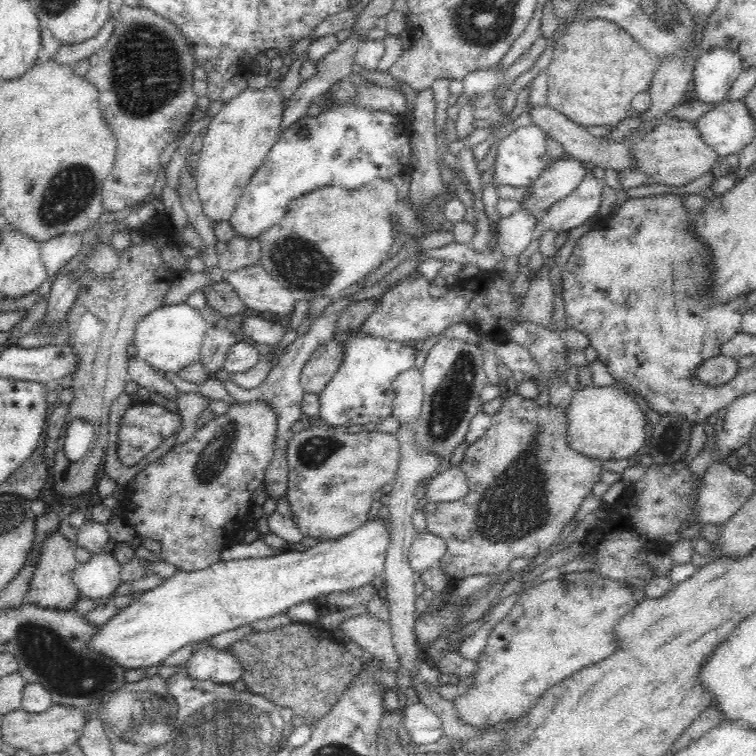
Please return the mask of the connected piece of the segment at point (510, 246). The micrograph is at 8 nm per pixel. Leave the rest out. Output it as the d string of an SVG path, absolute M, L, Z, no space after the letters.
M521 206L510 216L501 217L496 230L498 252L502 252L505 258L522 254L533 239L533 230L538 219L534 212L528 212Z

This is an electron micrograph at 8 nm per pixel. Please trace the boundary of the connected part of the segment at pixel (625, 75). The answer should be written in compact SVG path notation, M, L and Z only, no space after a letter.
M600 17L581 18L557 40L553 57L546 68L549 81L547 105L583 127L614 126L627 118L635 96L648 90L660 63L661 59L644 50L628 31L614 21Z

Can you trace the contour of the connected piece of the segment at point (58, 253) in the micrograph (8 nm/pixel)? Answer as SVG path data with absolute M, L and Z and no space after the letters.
M62 233L41 244L40 259L53 284L63 275L60 270L64 265L78 254L81 244L82 233Z

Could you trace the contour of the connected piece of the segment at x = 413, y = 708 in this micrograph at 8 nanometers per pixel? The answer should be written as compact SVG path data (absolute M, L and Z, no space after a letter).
M420 701L404 705L403 722L414 745L432 744L444 736L441 720Z

